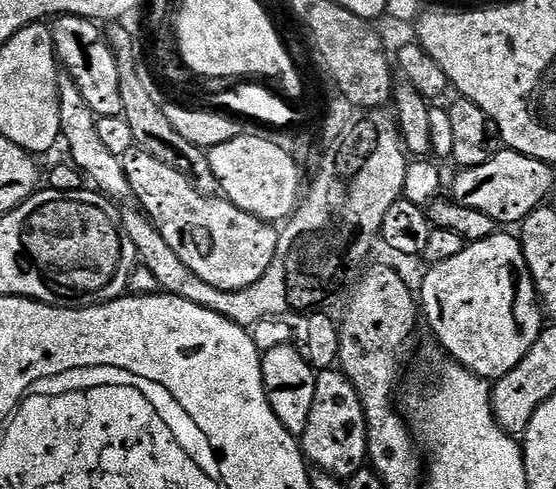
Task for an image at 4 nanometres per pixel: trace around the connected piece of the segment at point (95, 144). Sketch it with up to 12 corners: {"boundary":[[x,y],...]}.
{"boundary":[[57,74],[63,144],[102,195],[132,197],[71,74]]}

